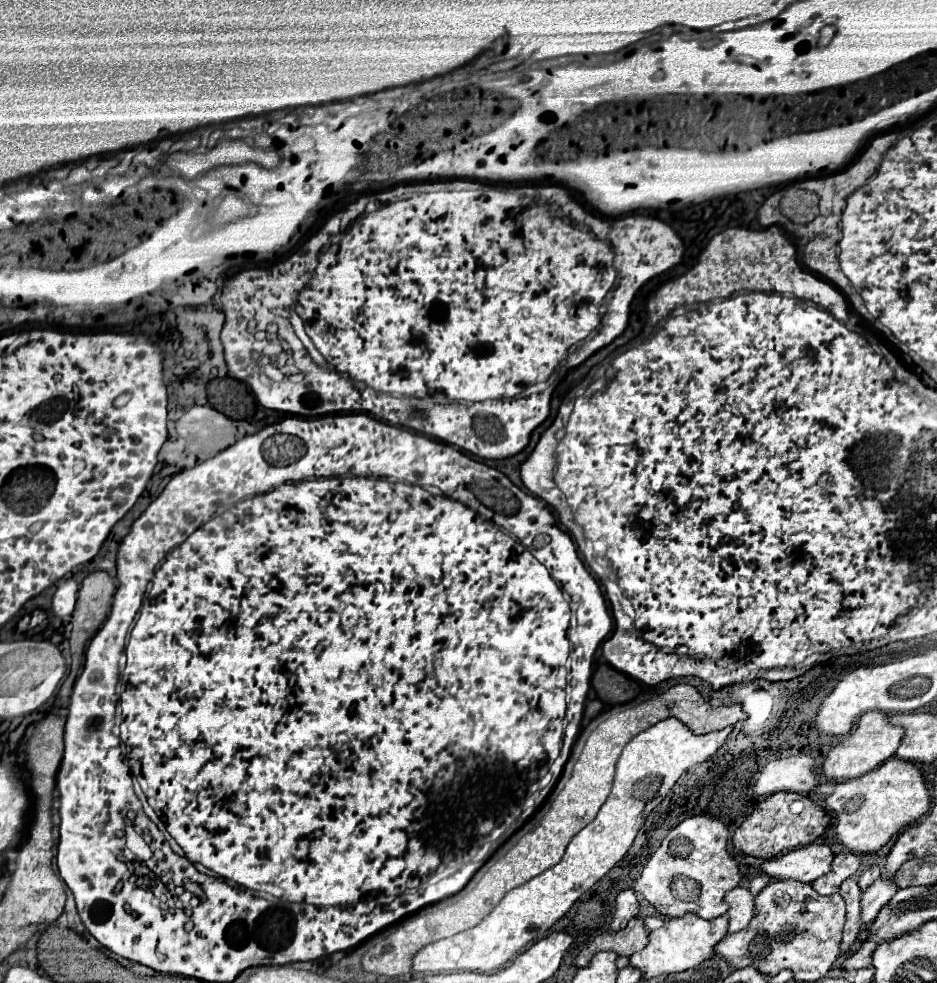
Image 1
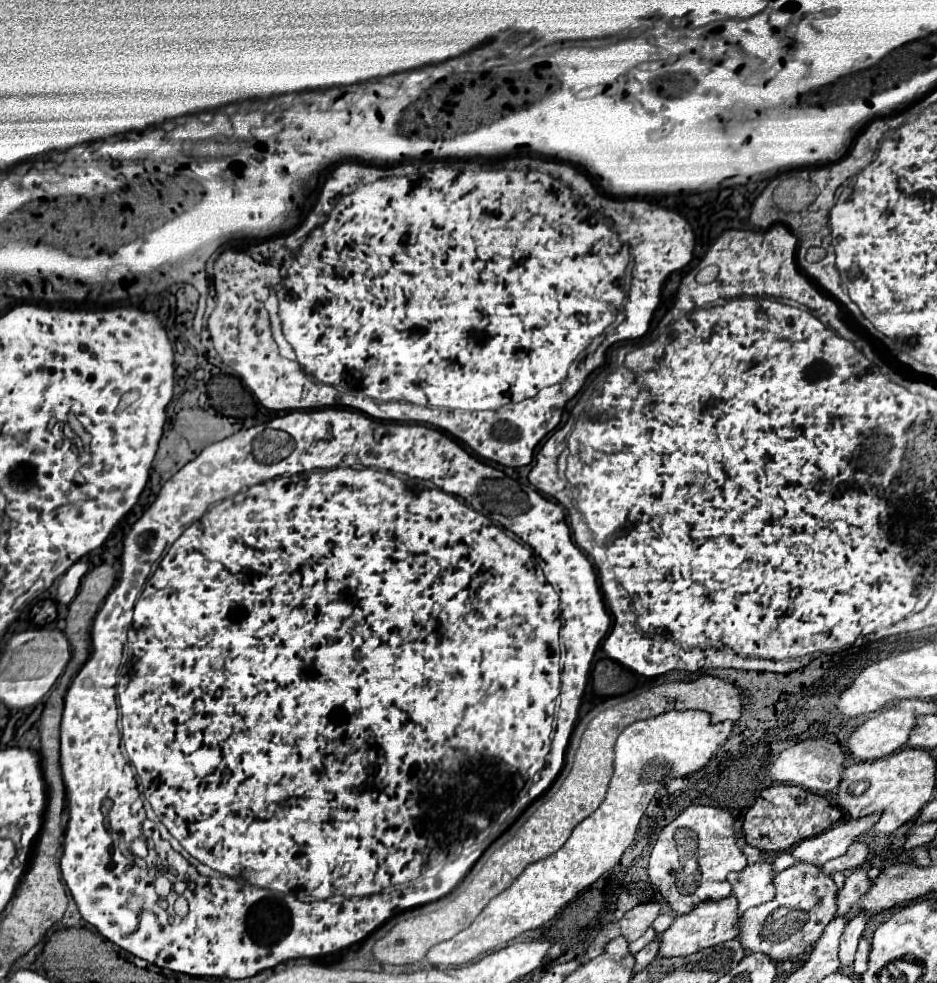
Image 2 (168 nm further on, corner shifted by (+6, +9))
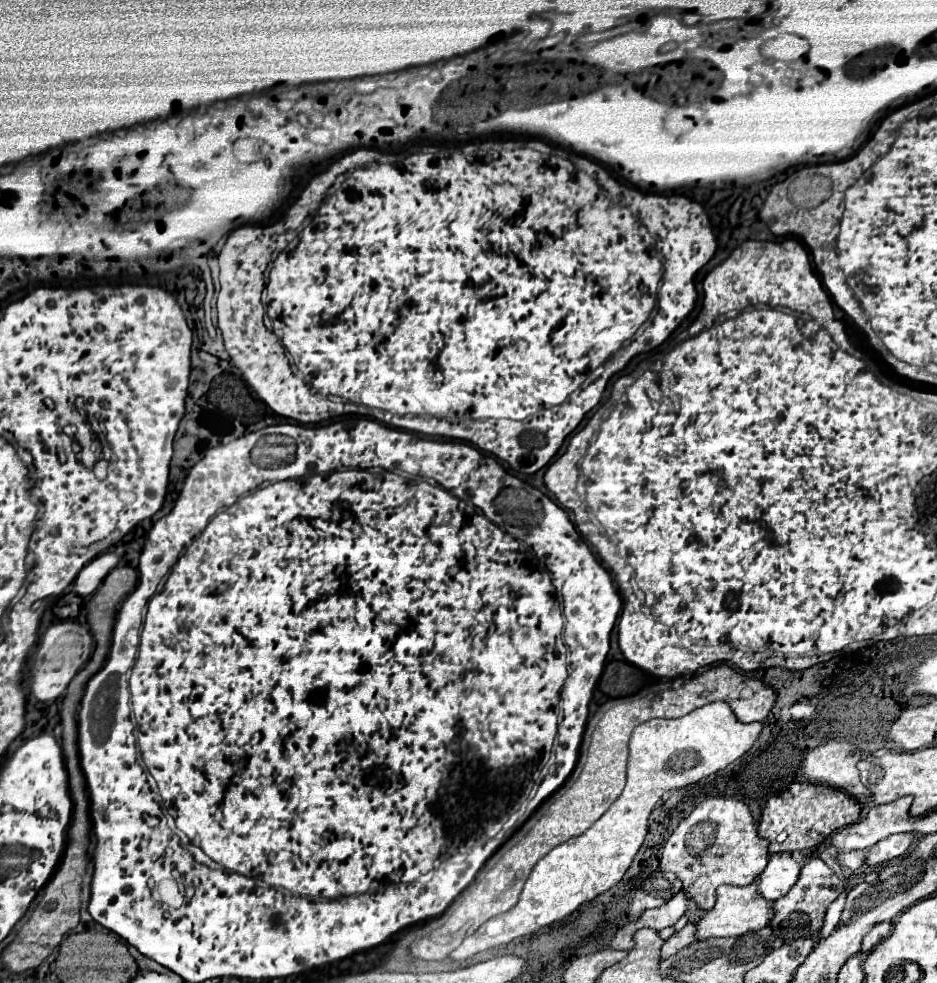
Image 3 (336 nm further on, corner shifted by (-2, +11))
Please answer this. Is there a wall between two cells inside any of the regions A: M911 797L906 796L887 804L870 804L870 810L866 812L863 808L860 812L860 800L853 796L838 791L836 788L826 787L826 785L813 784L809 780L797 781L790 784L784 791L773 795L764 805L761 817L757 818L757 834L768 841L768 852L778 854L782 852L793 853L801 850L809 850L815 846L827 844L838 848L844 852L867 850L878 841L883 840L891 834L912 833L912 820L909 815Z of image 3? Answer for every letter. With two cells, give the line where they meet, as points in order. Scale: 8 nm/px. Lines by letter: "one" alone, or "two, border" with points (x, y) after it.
A: two, border (863, 812), (852, 823), (836, 831), (827, 842)

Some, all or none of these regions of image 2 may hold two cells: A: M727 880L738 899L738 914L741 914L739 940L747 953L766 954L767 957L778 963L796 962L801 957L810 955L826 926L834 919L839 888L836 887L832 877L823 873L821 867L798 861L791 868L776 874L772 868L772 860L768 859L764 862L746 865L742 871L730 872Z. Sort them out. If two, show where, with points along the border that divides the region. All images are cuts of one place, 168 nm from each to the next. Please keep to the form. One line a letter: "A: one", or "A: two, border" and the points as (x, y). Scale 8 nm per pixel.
A: two, border (777, 875), (772, 880), (775, 892), (773, 898), (749, 907), (741, 915)

